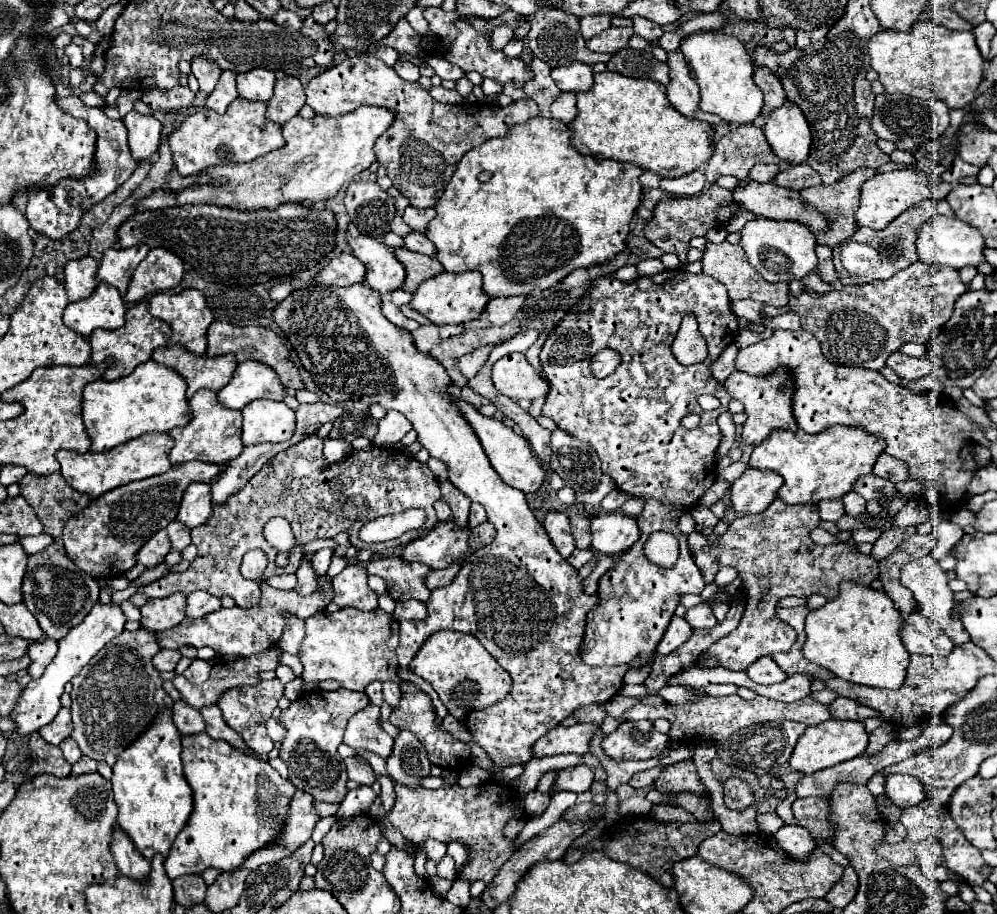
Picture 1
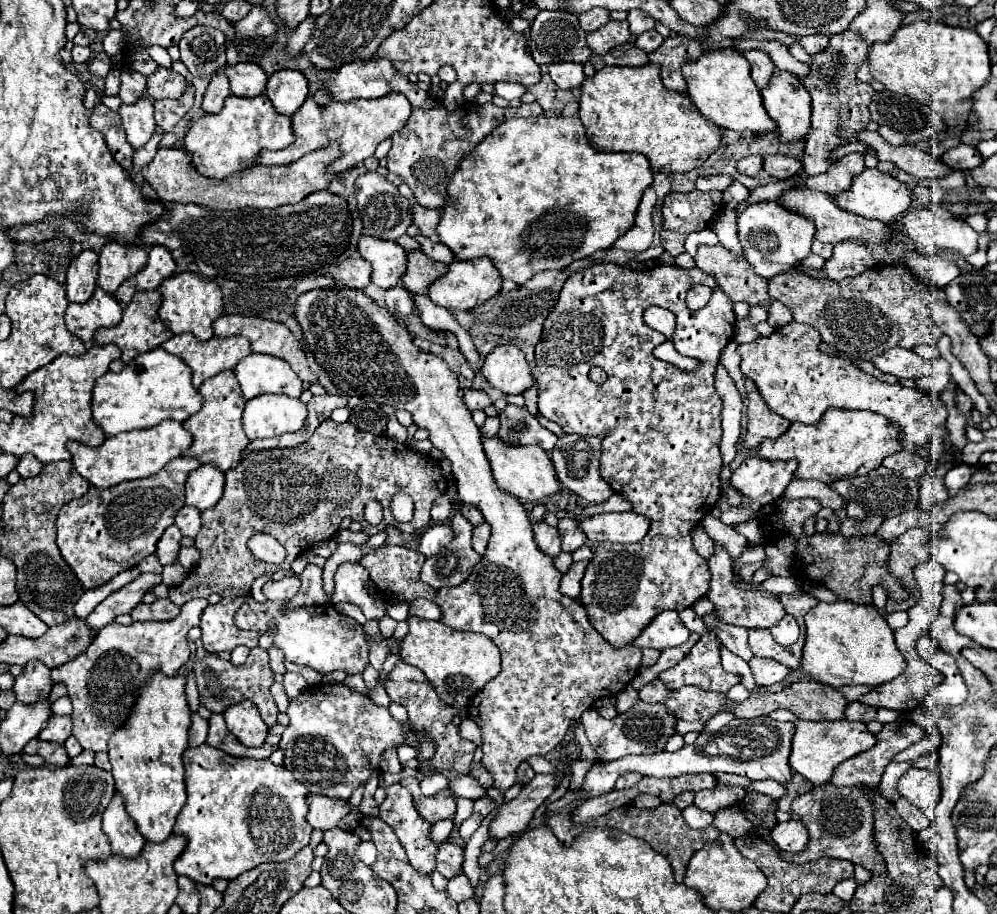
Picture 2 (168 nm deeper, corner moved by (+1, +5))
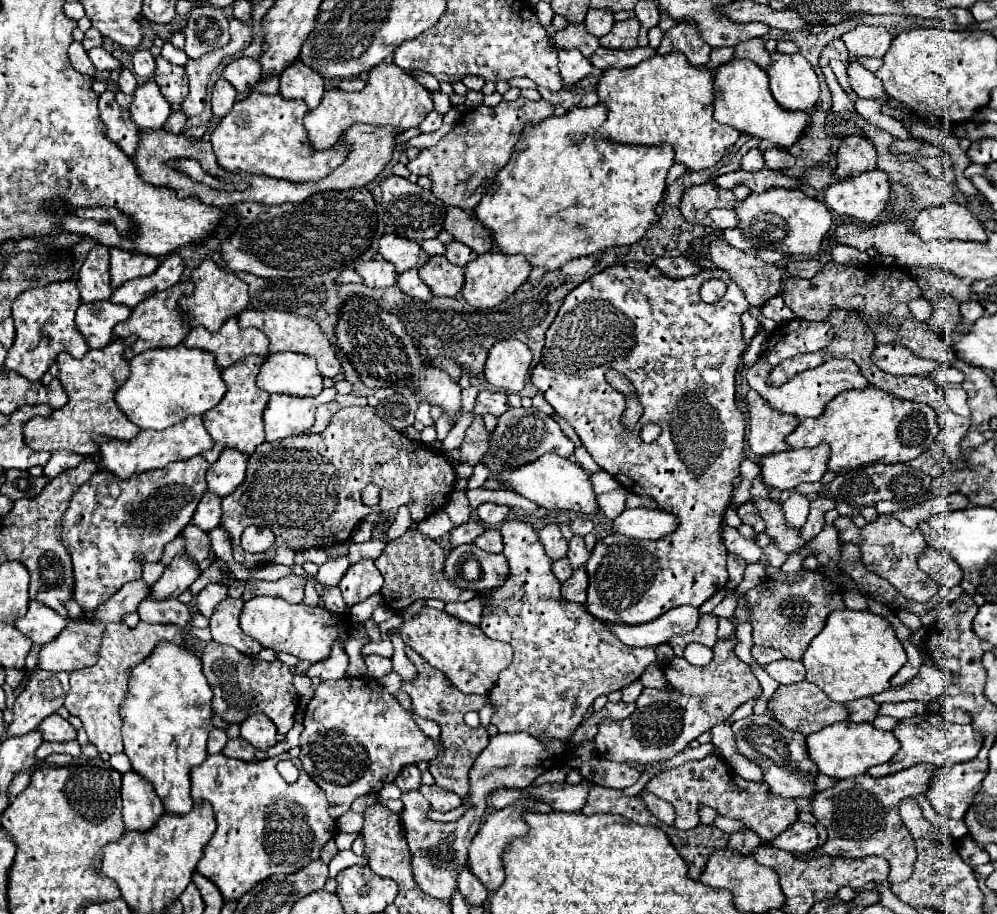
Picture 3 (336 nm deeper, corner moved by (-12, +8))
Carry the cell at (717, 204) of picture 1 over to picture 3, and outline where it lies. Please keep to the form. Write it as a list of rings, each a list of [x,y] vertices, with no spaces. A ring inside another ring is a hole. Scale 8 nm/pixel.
[[[714,182],[690,186],[680,202],[680,214],[690,224],[700,226],[712,226],[712,220],[708,218],[708,212],[712,208],[734,208],[736,198],[732,190],[724,190],[716,186]]]

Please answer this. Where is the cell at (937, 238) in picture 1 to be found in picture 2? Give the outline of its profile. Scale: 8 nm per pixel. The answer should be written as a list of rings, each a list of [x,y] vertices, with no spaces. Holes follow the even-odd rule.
[[[923,207],[903,215],[903,231],[921,247],[929,251],[931,247],[945,247],[947,251],[957,251],[959,255],[973,255],[977,251],[977,233],[967,225],[965,219],[953,215],[941,207]]]

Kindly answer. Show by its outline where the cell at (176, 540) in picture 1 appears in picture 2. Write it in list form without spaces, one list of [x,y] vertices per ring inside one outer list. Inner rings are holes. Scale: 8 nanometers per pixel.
[[[181,507],[181,511],[177,511],[177,517],[175,517],[175,525],[181,529],[183,535],[189,535],[189,537],[195,537],[201,529],[201,513],[195,509],[195,507]]]

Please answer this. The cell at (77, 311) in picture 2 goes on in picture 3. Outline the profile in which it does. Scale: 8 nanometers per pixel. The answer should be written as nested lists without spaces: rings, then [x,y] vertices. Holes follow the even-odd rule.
[[[110,300],[80,304],[76,312],[76,328],[86,338],[90,348],[104,348],[112,342],[112,328],[128,320],[130,308]]]

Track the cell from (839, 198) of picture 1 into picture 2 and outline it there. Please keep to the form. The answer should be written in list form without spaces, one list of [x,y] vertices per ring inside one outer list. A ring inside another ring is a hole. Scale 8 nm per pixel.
[[[849,153],[849,155],[841,157],[837,163],[833,163],[823,175],[807,177],[805,185],[809,189],[821,191],[821,193],[837,195],[837,193],[849,189],[849,183],[853,179],[853,175],[863,173],[863,169],[865,169],[863,155],[861,153]]]

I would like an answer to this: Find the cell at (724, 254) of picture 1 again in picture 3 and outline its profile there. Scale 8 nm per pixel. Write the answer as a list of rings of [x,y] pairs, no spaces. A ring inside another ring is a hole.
[[[722,238],[710,242],[708,258],[716,268],[730,274],[730,278],[744,290],[750,306],[764,306],[764,302],[778,296],[782,290],[782,272],[778,266],[766,264],[750,252],[736,250]]]

